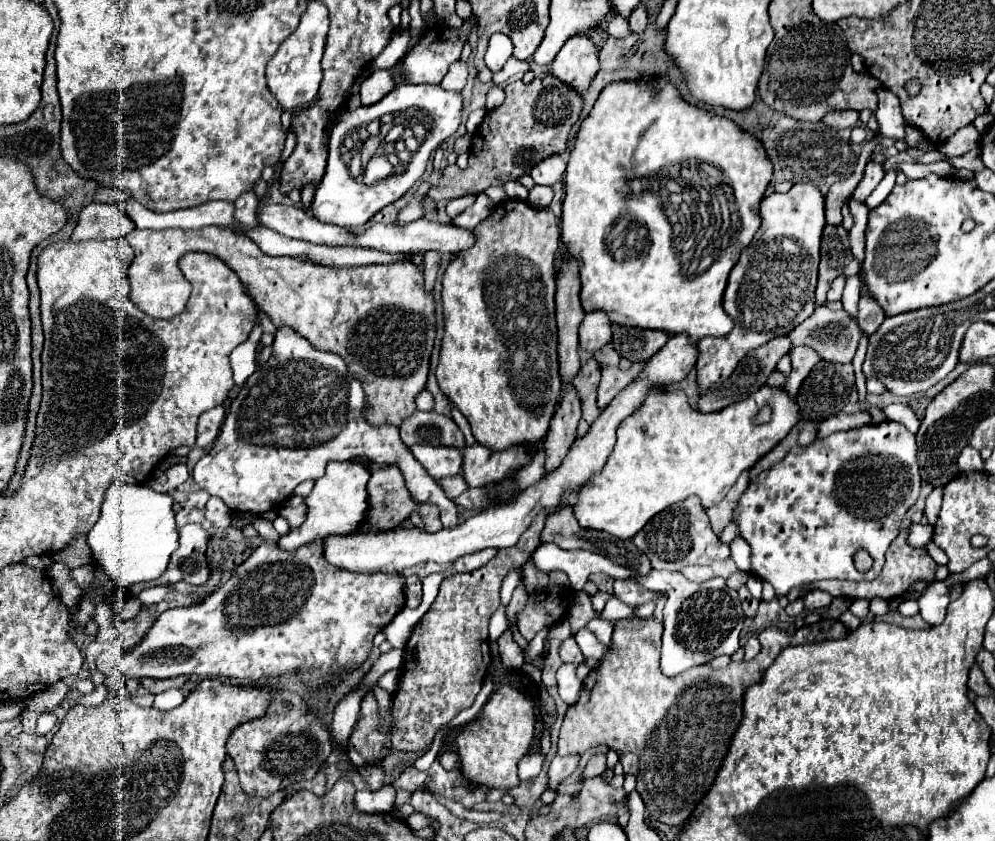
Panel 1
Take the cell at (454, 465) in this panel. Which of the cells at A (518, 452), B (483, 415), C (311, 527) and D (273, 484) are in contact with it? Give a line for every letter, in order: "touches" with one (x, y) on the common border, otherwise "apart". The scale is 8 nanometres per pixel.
A: touches (462, 462)
B: apart
C: apart
D: touches (422, 466)

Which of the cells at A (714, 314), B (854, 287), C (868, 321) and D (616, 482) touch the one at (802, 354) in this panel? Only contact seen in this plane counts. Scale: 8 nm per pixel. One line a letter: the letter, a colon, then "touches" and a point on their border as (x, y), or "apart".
A: apart
B: apart
C: apart
D: touches (788, 393)

